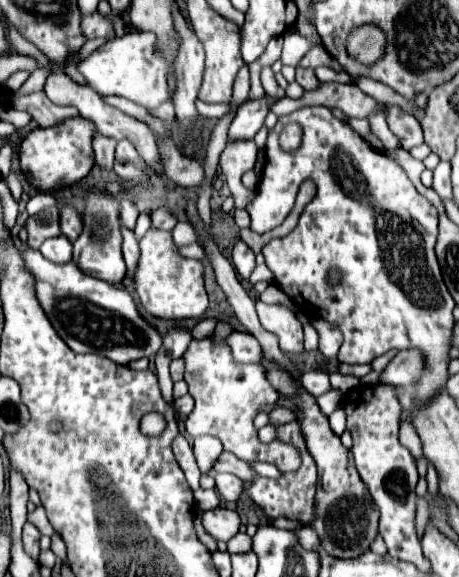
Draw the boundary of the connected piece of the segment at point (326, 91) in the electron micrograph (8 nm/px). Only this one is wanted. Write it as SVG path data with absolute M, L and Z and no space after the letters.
M320 82L318 88L314 90L306 90L302 98L288 98L284 96L282 100L278 100L272 106L272 112L282 116L282 114L290 114L292 110L298 110L302 106L316 106L322 104L330 110L338 108L344 114L348 114L350 118L364 119L368 118L370 112L380 110L378 102L374 98L370 98L368 94L364 94L356 84L340 84L340 82Z

